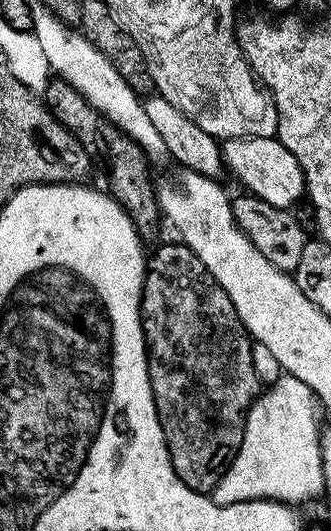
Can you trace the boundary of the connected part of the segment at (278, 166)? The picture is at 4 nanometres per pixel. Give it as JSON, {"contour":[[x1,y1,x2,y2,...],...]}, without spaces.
{"contour":[[277,136,270,138,232,138,223,140,223,166,243,185,247,194,264,199,278,209,290,209,298,200,303,200,306,191,306,180,300,163,296,163,296,155,280,143]]}

